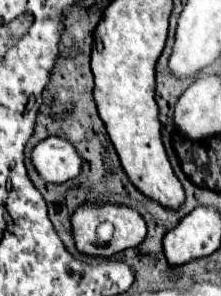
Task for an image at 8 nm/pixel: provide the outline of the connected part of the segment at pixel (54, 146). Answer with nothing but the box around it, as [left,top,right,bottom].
[33,136,81,182]

